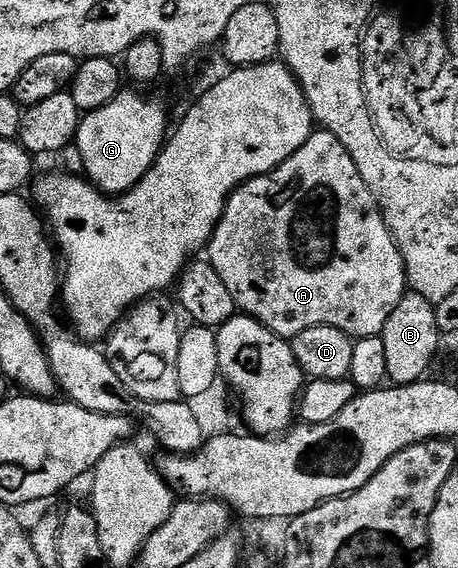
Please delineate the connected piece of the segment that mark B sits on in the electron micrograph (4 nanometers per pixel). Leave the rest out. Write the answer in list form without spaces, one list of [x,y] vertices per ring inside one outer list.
[[[408,293],[401,297],[401,305],[393,309],[389,321],[385,321],[382,336],[385,345],[385,369],[392,384],[418,383],[428,378],[427,370],[435,363],[439,351],[441,333],[437,329],[435,304],[425,297]]]

